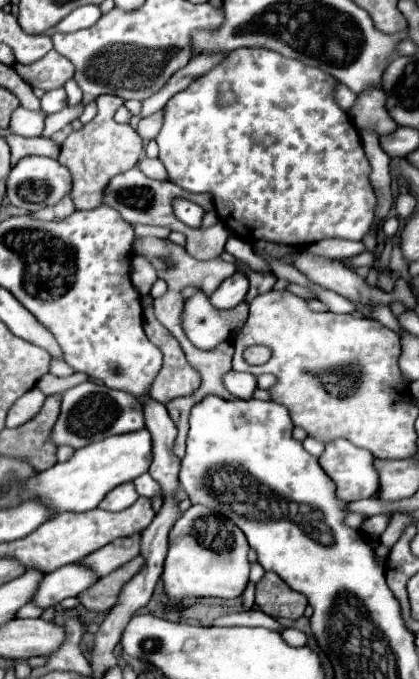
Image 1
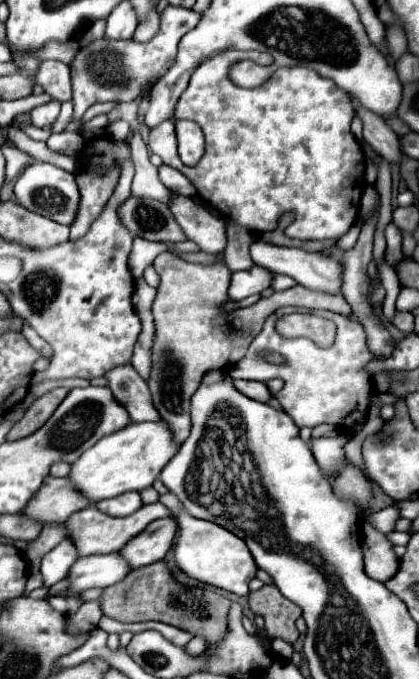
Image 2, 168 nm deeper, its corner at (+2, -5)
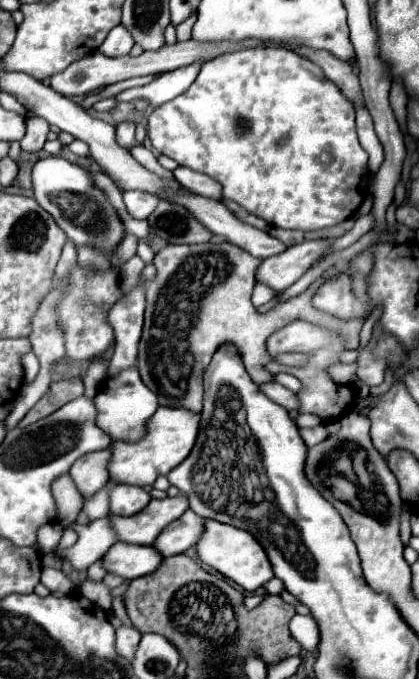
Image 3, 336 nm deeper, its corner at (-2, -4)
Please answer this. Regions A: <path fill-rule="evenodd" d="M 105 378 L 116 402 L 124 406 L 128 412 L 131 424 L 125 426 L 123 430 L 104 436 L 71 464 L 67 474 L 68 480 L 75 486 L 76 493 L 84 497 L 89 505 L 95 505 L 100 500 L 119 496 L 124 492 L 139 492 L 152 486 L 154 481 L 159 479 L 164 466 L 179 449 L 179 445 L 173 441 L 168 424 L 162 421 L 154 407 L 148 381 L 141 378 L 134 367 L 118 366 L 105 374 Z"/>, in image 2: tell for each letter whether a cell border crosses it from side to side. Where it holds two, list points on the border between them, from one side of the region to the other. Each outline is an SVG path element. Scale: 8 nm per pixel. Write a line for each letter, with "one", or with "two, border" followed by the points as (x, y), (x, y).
A: two, border (131, 421), (146, 420), (161, 421)

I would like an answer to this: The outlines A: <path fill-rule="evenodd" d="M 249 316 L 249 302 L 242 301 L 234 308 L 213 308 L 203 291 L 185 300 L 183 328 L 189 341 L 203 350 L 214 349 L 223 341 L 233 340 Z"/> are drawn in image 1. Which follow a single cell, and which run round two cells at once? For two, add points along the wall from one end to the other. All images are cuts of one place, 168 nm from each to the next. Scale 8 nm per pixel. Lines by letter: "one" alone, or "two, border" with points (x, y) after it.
A: one

